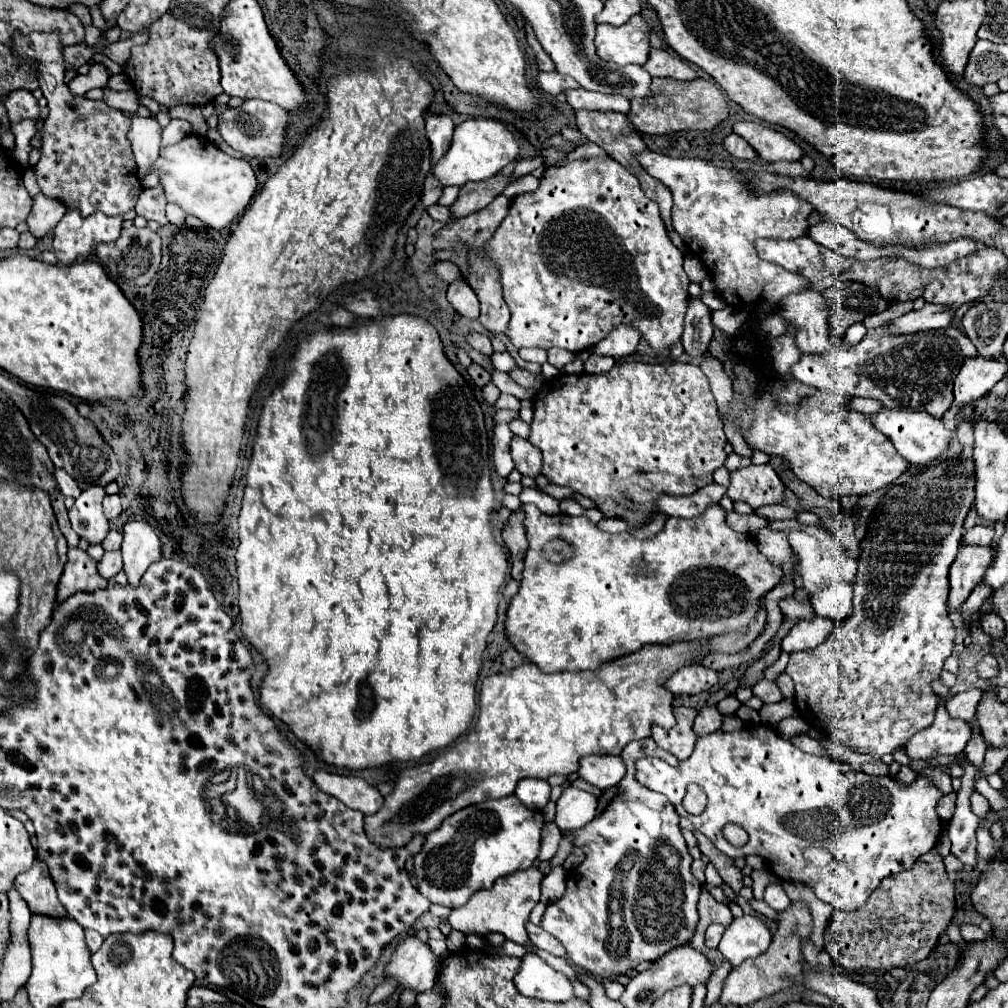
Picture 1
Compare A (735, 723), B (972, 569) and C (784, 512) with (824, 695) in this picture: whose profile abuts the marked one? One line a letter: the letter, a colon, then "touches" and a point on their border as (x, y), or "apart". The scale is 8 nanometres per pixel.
A: apart
B: touches (948, 576)
C: apart

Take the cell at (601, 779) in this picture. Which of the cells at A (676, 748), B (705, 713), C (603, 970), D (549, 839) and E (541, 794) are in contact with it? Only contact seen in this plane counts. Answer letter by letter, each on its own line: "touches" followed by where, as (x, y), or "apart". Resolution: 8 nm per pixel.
A: apart
B: apart
C: touches (625, 768)
D: apart
E: apart

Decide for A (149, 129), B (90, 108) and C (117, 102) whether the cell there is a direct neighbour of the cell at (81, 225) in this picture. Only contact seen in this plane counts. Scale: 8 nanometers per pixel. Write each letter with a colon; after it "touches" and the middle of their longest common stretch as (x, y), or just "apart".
A: apart
B: touches (94, 212)
C: apart

